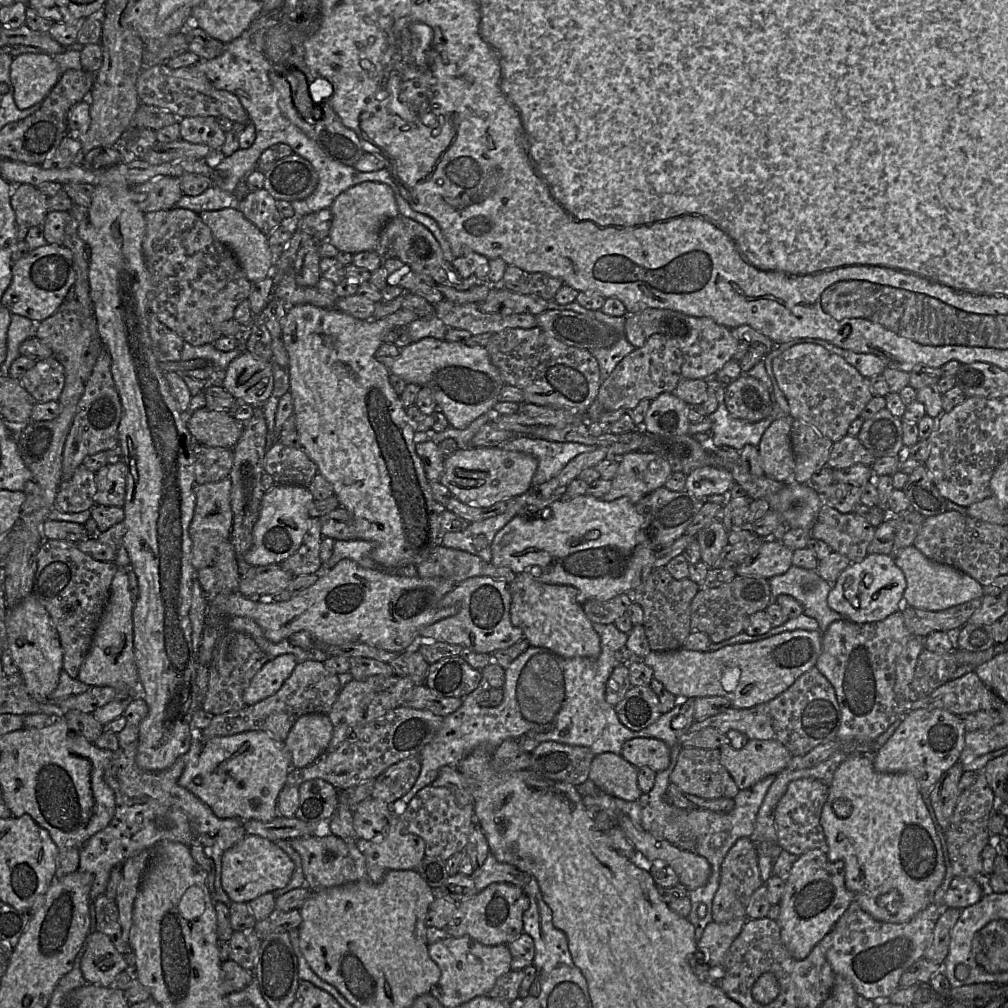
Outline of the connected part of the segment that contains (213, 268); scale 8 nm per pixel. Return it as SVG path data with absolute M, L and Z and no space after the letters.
M172 208L170 210L161 210L145 214L146 232L142 243L142 251L146 267L150 274L149 292L148 292L148 308L150 313L166 325L170 330L179 335L185 342L193 346L201 346L204 344L213 344L217 339L222 337L221 324L234 319L234 311L236 307L243 301L248 300L252 283L247 278L245 272L240 266L236 256L223 243L219 242L212 234L210 228L201 220L199 215L191 210L183 208Z

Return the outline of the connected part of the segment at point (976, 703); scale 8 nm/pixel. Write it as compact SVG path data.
M974 671L951 679L929 695L910 704L910 710L944 709L955 715L999 710L1004 703Z

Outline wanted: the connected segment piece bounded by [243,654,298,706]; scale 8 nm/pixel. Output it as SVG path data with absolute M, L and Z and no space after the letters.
M282 654L270 659L245 689L243 693L245 704L253 705L275 694L297 664L298 660L293 654Z

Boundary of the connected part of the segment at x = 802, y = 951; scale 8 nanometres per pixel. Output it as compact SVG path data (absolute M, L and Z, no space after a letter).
M812 849L798 856L785 883L785 890L776 920L780 936L789 953L797 960L805 959L812 949L833 928L854 900L845 886L845 864L829 861L826 849Z

